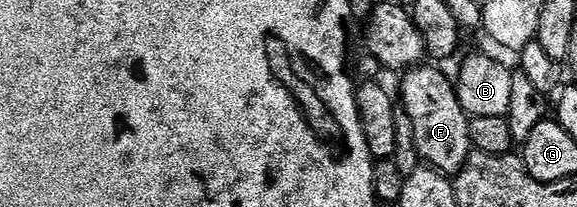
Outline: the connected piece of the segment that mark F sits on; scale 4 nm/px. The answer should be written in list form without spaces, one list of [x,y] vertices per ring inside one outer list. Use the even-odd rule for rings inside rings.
[[[415,67],[404,72],[401,77],[403,78],[403,105],[401,101],[401,109],[402,112],[403,109],[407,112],[408,118],[406,117],[406,120],[415,136],[415,151],[430,168],[436,169],[444,175],[458,175],[466,165],[467,158],[473,152],[468,115],[461,107],[459,94],[452,78],[450,81],[439,69],[419,68]]]

